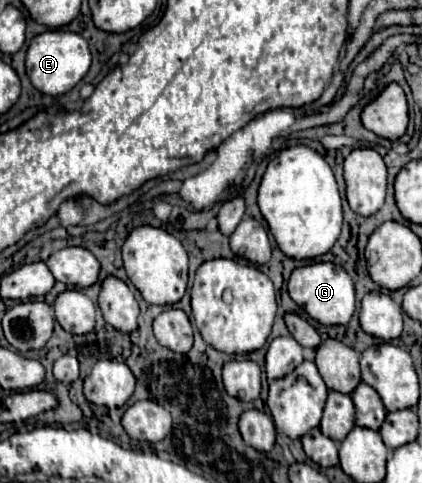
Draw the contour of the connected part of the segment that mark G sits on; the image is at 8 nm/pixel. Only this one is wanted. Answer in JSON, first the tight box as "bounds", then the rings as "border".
{"bounds":[288,263,354,327],"border":[[[312,263],[294,269],[288,283],[290,297],[294,303],[304,309],[314,321],[330,327],[330,325],[346,325],[354,313],[354,283],[350,275],[334,263]]]}

